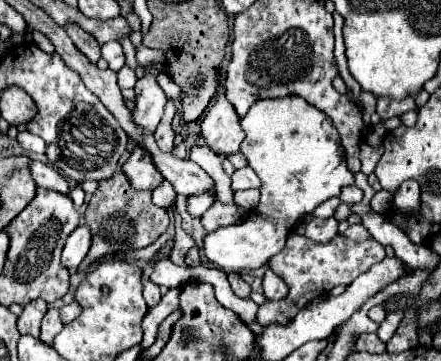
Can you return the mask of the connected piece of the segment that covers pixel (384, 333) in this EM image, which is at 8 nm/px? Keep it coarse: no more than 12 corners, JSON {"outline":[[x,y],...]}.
{"outline":[[389,313],[377,337],[387,343],[401,323],[399,313]]}

